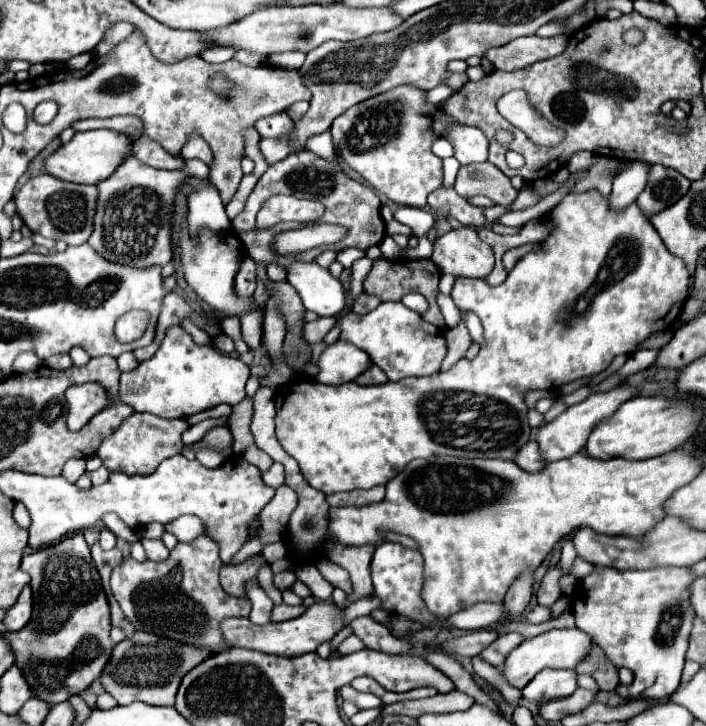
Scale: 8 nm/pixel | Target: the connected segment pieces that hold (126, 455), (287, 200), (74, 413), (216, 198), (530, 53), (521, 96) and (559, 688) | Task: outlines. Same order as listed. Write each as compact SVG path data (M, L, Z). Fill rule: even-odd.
M132 413L98 449L102 465L110 471L122 471L126 475L150 475L156 471L160 461L182 451L184 443L180 439L188 423L182 419L164 419L152 413Z
M272 195L258 211L258 227L272 227L280 221L312 223L320 219L322 213L324 213L322 203L298 199L294 195Z
M98 383L72 385L66 389L66 403L68 403L68 419L66 419L68 429L78 431L96 413L112 405L112 395Z
M198 185L192 187L192 193L188 195L188 223L192 225L192 233L200 227L210 229L228 229L230 219L224 211L224 205L220 201L220 195L214 185Z
M538 35L520 37L510 41L508 45L488 49L484 57L500 71L516 71L536 61L560 55L566 49L566 43L568 43L566 35L556 35L546 39Z
M524 91L504 94L497 102L497 109L504 119L528 133L538 145L556 145L560 137L564 137L560 129L550 127L550 123L534 111Z
M540 671L540 675L522 689L522 695L530 703L546 703L572 695L576 687L576 671Z

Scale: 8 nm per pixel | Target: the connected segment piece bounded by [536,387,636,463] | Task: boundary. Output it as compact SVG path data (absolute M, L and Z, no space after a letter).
M616 387L616 389L608 391L608 393L594 393L586 401L568 407L554 421L544 423L542 427L538 427L536 443L540 447L544 463L552 463L552 461L560 461L560 459L568 459L568 457L576 455L584 447L584 443L588 441L588 435L590 435L592 427L596 425L596 421L600 421L604 417L610 417L624 401L628 401L634 395L636 395L634 387Z

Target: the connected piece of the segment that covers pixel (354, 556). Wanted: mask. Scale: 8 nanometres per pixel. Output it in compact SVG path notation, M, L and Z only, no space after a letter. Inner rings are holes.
M336 543L328 547L326 557L332 563L344 567L352 577L354 593L348 597L350 601L372 595L372 581L370 581L372 553L374 553L374 547L336 547Z

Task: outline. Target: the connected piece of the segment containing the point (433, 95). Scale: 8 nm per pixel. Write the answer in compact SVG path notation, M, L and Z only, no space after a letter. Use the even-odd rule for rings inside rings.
M440 84L434 90L430 90L427 93L427 100L430 103L442 103L444 99L448 99L455 91L449 86L443 86Z

